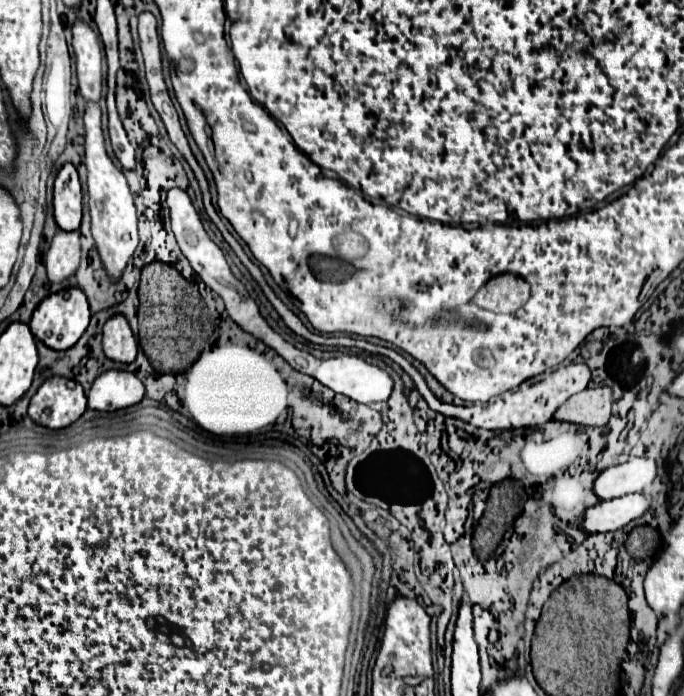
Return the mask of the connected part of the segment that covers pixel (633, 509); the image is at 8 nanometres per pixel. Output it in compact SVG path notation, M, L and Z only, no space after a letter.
M625 494L613 500L599 502L593 508L585 510L581 528L587 532L611 532L627 526L631 520L641 518L653 506L649 494Z

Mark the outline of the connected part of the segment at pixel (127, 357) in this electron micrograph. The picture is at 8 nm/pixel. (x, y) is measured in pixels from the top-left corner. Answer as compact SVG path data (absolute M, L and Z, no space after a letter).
M123 314L111 316L103 326L103 350L105 356L117 362L133 362L139 350L139 342Z

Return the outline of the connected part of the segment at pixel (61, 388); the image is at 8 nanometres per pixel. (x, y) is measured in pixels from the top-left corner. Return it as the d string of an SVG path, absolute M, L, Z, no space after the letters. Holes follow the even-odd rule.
M63 376L47 378L29 404L29 416L37 424L53 430L73 424L85 410L87 396L81 384ZM45 408L49 408L51 414L45 414Z

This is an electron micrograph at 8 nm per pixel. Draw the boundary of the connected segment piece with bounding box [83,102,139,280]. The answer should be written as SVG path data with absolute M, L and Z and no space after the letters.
M87 102L83 116L85 126L85 164L89 170L89 210L91 210L91 232L101 256L101 262L111 278L119 278L129 258L133 256L139 236L137 236L137 210L129 184L123 172L111 162L105 152L105 138L101 130L101 108L99 102Z

